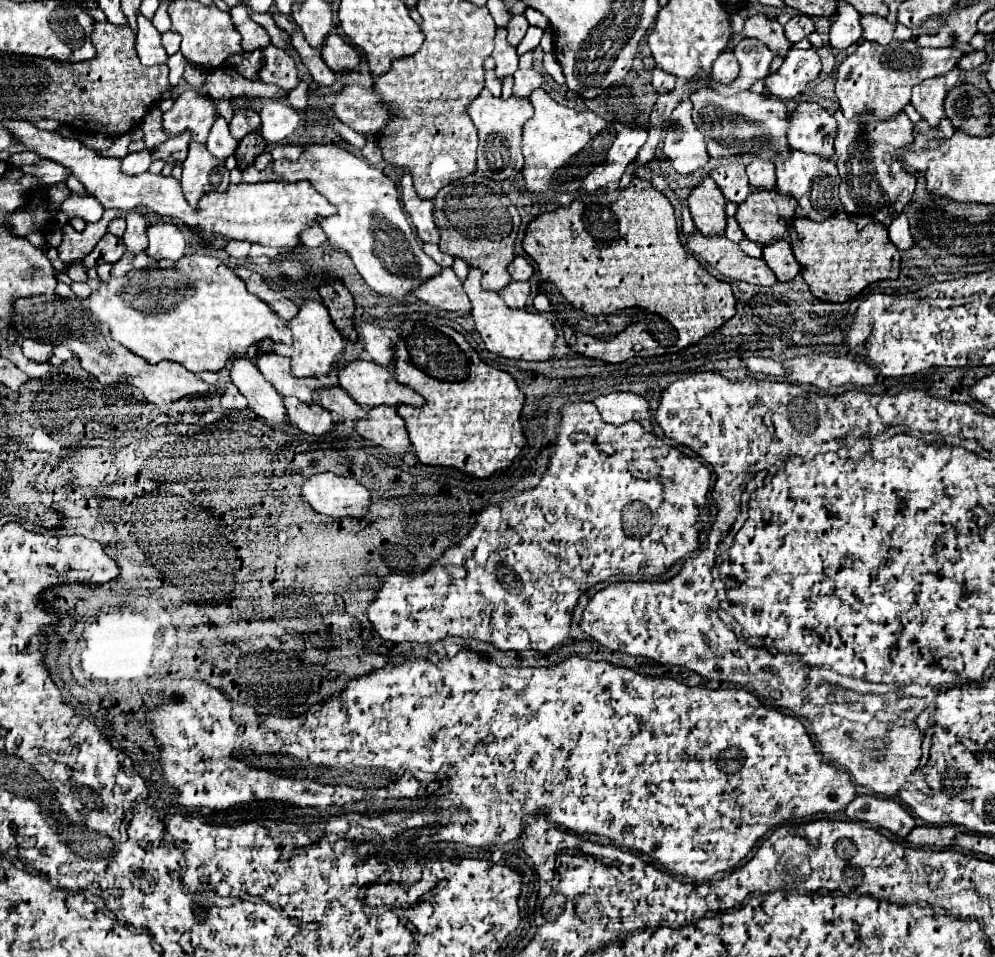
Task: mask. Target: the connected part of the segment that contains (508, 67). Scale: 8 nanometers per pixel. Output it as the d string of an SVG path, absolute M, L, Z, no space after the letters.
M497 30L495 36L495 50L493 50L493 60L495 60L495 74L499 78L499 82L503 82L507 76L513 76L519 60L515 54L515 48L507 44L507 30Z

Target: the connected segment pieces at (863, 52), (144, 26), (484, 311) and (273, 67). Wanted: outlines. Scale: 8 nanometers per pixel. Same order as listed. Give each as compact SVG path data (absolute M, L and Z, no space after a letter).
M863 42L847 56L837 68L835 92L847 120L859 114L873 114L877 120L891 120L895 114L911 102L911 90L923 80L943 76L957 68L959 58L965 52L955 48L923 48L917 42L891 42L887 46L875 42Z
M137 16L139 32L137 32L137 56L143 66L155 66L167 62L167 52L161 44L161 34L145 16Z
M469 270L469 278L465 282L465 292L473 306L473 320L479 336L483 338L489 352L499 354L503 358L513 360L529 360L529 362L545 362L555 356L555 326L545 314L533 314L527 310L511 310L497 292L489 292L481 288L481 272Z
M270 44L262 49L263 68L259 70L261 82L277 84L285 90L293 90L299 84L295 62L287 51Z

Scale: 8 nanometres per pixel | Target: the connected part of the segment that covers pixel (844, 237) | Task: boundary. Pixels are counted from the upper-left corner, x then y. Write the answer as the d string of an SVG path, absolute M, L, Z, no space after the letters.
M841 212L841 214L833 216L829 222L809 222L809 220L803 220L803 218L795 218L793 226L789 226L791 248L793 248L793 254L795 254L797 262L801 264L801 276L809 284L813 296L823 300L823 302L847 302L853 296L857 296L871 282L889 280L889 278L899 276L901 254L895 248L895 244L889 240L887 230L883 226L881 226L881 230L871 228L871 226L865 226L863 230L859 230L857 228L857 218L859 216L849 216L849 214Z

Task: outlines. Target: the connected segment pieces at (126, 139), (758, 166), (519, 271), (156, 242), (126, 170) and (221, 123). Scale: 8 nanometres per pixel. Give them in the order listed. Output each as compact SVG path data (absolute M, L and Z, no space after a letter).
M123 134L123 138L113 140L111 148L107 148L107 150L103 151L97 150L97 154L101 156L113 156L113 158L123 158L123 156L127 154L129 142L131 142L131 136L129 136L129 134Z
M755 158L747 166L747 176L749 176L749 186L751 190L773 190L775 188L775 164L765 162L761 158Z
M517 256L517 258L509 264L509 274L511 274L513 280L523 280L523 282L527 282L527 280L531 280L531 276L533 276L533 266L529 264L527 258Z
M169 222L153 224L147 228L147 238L149 238L149 246L145 252L155 260L177 262L185 254L183 232L175 224L169 224Z
M141 150L135 154L127 154L121 160L121 172L127 176L135 176L135 174L143 174L147 172L147 168L151 166L151 150Z
M217 118L217 122L213 124L209 138L207 138L207 150L217 158L217 160L227 160L229 156L235 154L239 146L239 140L235 140L227 128L225 118Z

